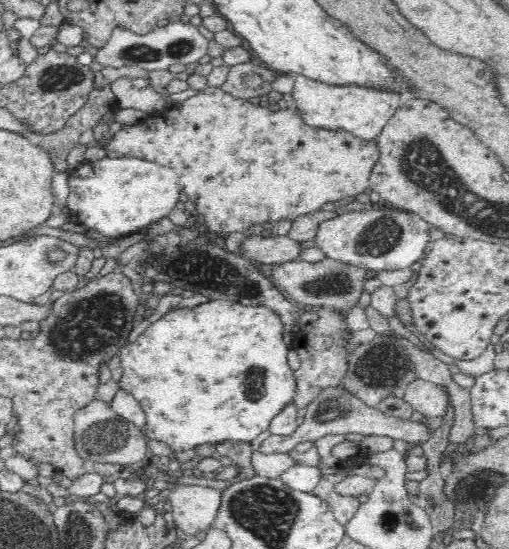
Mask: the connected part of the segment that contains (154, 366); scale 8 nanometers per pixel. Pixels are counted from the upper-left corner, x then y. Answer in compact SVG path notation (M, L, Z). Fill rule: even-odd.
M214 299L207 303L200 303L192 308L184 307L180 309L168 310L162 317L153 323L150 323L142 333L137 337L133 344L124 345L118 352L121 353L122 375L119 381L126 391L129 391L142 407L147 419L145 435L147 439L153 438L161 440L171 447L174 452L182 451L186 458L196 444L215 443L223 440L230 441L248 441L254 438L261 438L268 432L268 421L272 415L279 413L279 410L293 399L294 378L290 366L287 364L286 355L288 346L284 342L282 334L283 323L279 315L269 307L256 303L256 305L242 305L237 301L230 299Z

